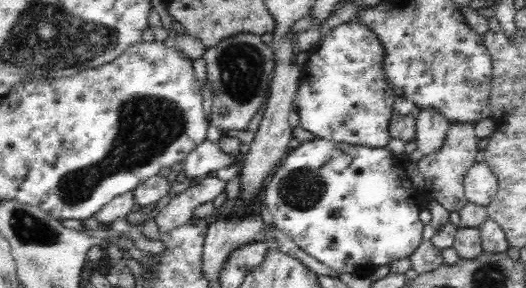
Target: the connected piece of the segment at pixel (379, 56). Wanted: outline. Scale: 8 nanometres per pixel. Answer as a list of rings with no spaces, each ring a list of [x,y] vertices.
[[[343,23],[318,43],[311,51],[311,58],[302,67],[301,85],[294,97],[297,105],[299,125],[309,131],[315,138],[343,142],[349,145],[368,147],[387,147],[389,135],[389,119],[392,114],[391,105],[396,99],[385,71],[381,71],[384,59],[384,47],[368,27],[359,23]]]

